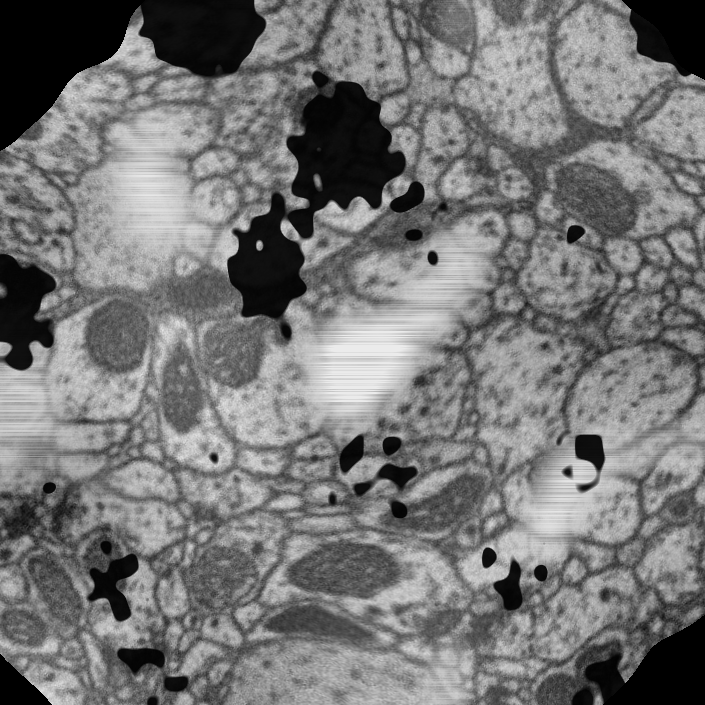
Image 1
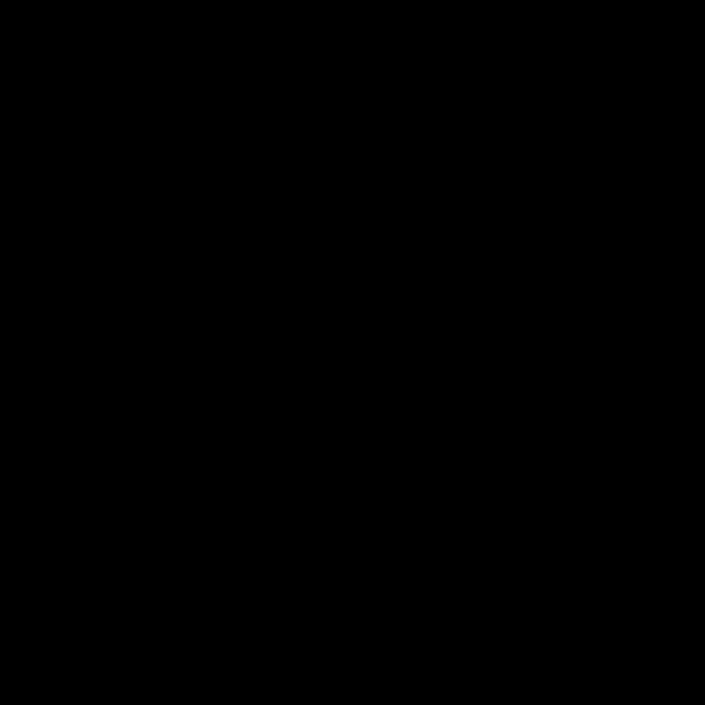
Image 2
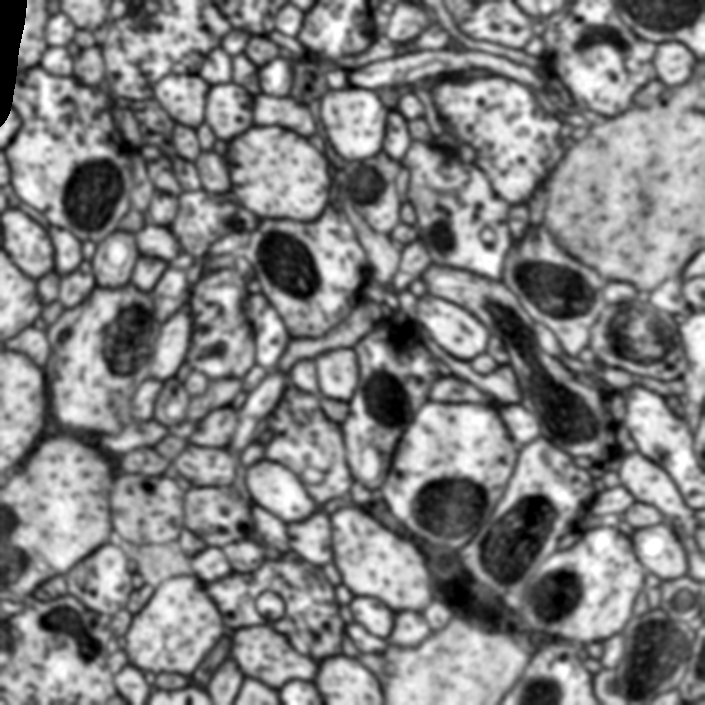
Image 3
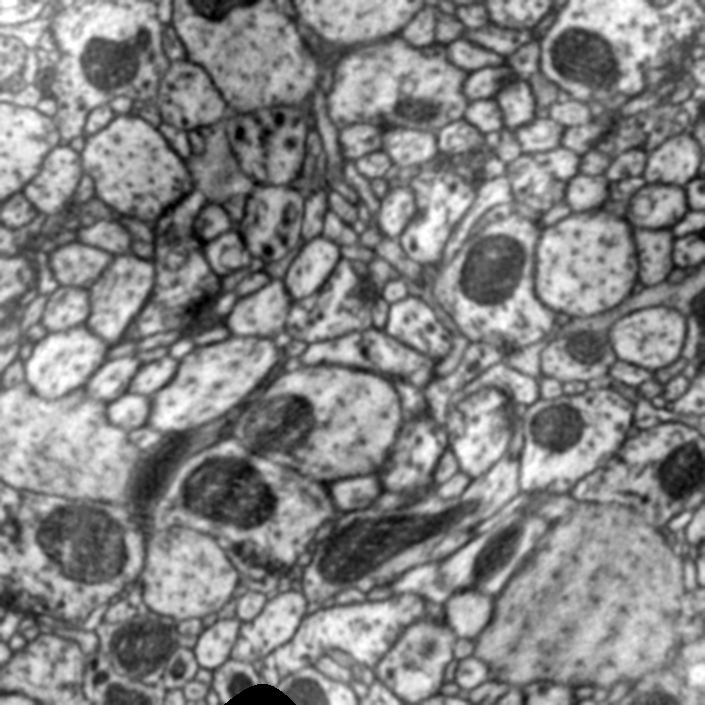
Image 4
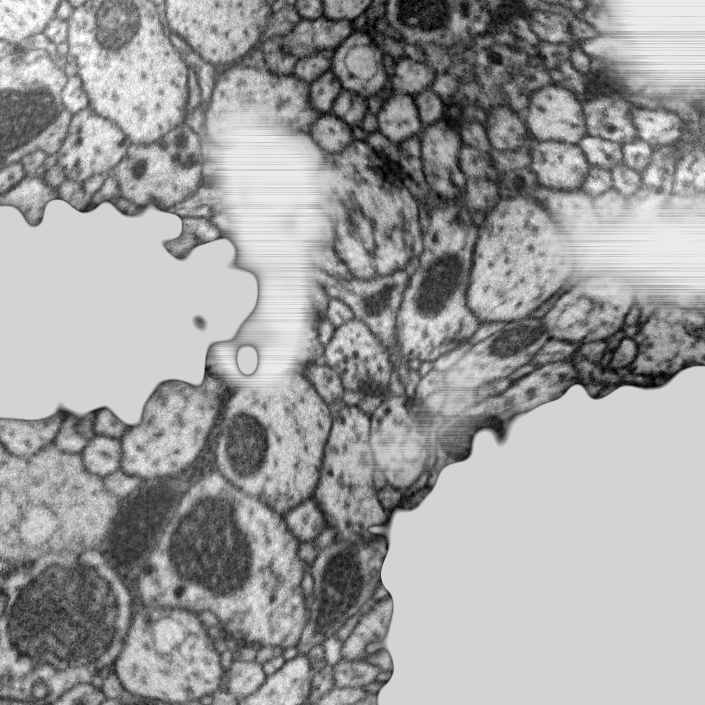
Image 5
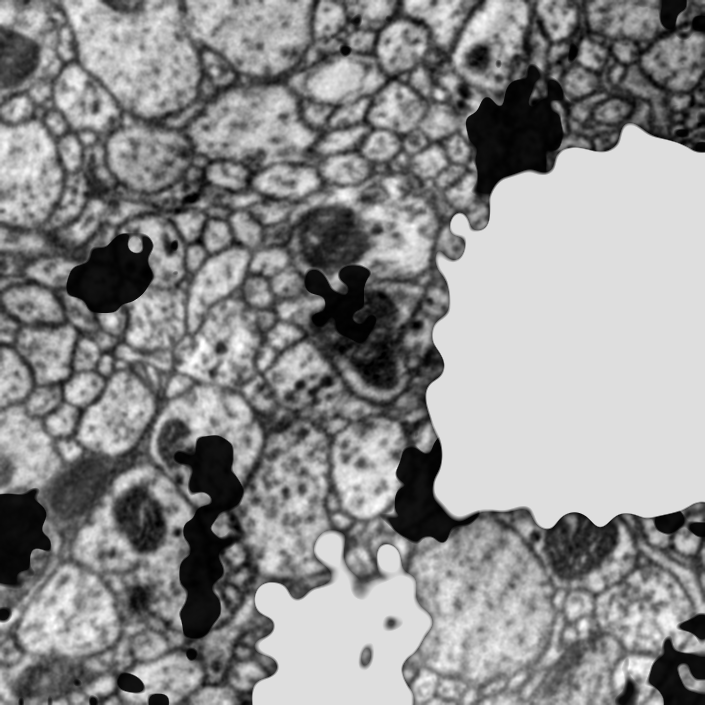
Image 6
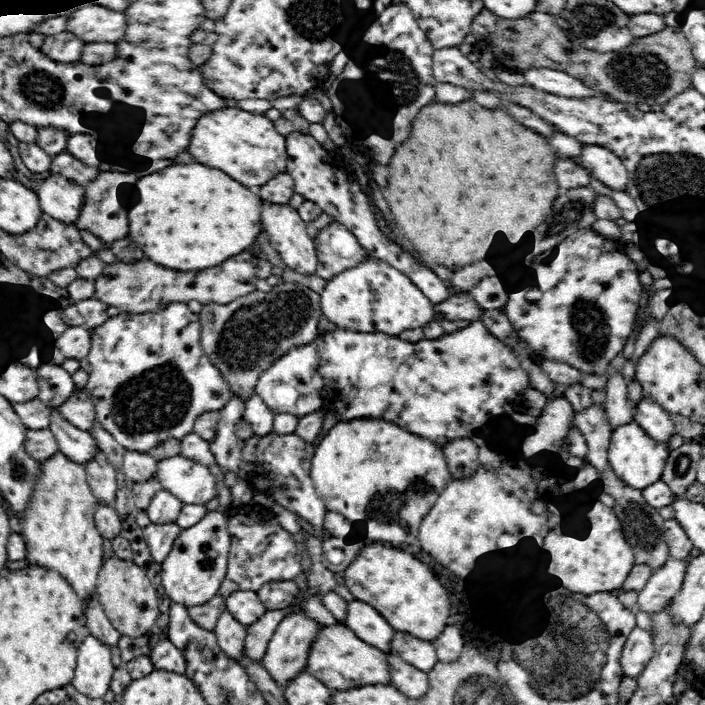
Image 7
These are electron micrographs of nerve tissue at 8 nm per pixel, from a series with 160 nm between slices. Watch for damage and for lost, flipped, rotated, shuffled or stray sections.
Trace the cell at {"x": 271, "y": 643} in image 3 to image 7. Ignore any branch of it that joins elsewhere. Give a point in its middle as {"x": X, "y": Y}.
{"x": 341, "y": 656}

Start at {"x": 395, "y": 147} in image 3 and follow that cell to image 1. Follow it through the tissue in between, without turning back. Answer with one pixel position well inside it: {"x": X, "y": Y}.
{"x": 594, "y": 557}

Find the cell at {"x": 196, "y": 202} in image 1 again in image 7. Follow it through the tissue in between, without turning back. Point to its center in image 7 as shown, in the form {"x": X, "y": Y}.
{"x": 362, "y": 617}

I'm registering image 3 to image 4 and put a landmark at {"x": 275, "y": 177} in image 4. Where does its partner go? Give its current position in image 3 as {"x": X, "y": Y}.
{"x": 170, "y": 511}

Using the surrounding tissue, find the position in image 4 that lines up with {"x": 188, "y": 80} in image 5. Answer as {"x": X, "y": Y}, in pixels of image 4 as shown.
{"x": 295, "y": 51}

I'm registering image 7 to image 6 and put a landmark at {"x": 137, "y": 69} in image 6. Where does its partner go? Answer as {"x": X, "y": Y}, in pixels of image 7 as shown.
{"x": 51, "y": 622}

